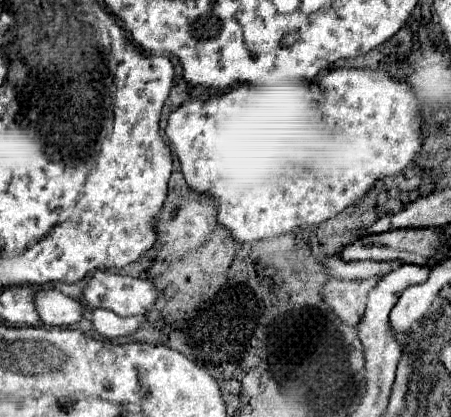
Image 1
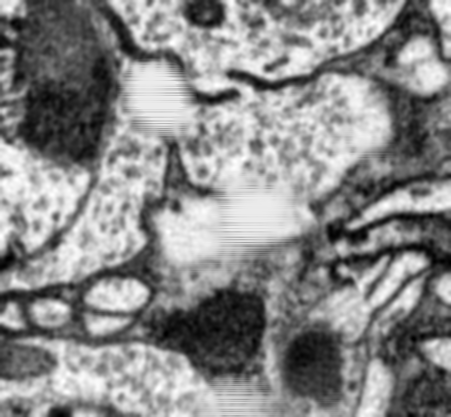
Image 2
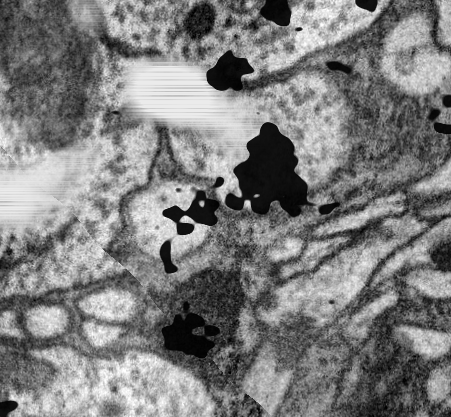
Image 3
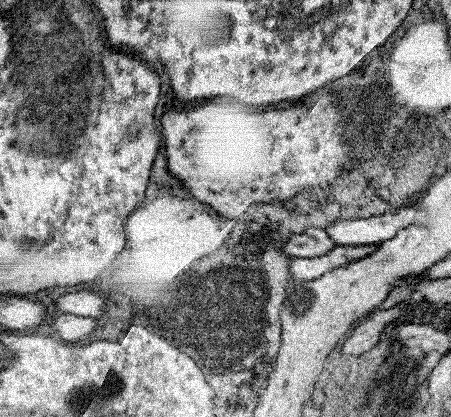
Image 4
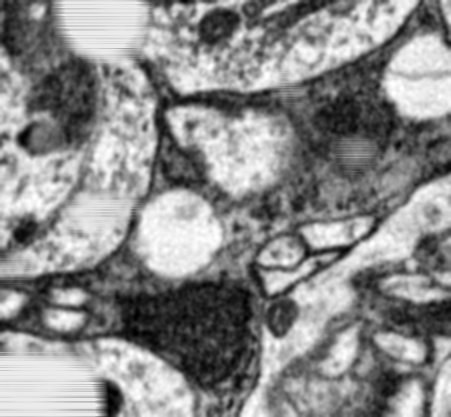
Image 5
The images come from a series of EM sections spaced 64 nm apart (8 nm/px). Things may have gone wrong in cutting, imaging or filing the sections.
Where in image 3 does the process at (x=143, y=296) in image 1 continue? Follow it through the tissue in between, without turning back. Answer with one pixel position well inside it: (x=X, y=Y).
(x=110, y=305)

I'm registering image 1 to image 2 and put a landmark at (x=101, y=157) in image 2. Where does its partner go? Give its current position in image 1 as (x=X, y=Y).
(x=98, y=156)

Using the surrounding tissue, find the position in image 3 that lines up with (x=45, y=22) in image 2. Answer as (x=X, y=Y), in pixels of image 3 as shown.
(x=24, y=0)

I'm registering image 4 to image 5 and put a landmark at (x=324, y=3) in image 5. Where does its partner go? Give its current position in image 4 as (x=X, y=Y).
(x=322, y=15)

